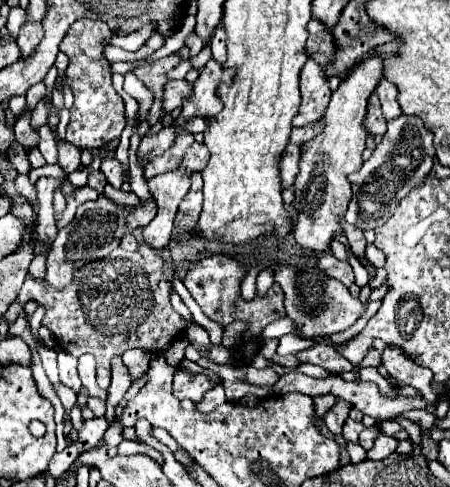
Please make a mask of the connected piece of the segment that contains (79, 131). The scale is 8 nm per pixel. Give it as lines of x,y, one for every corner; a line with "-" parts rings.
80,19
72,23
68,35
60,43
60,51
68,55
70,65
66,69
66,83
74,93
74,107
70,109
70,123
66,129
66,141
74,147
100,149
112,139
118,139
124,131
124,101
112,87
112,67
104,57
106,41
116,33
104,23
94,19

